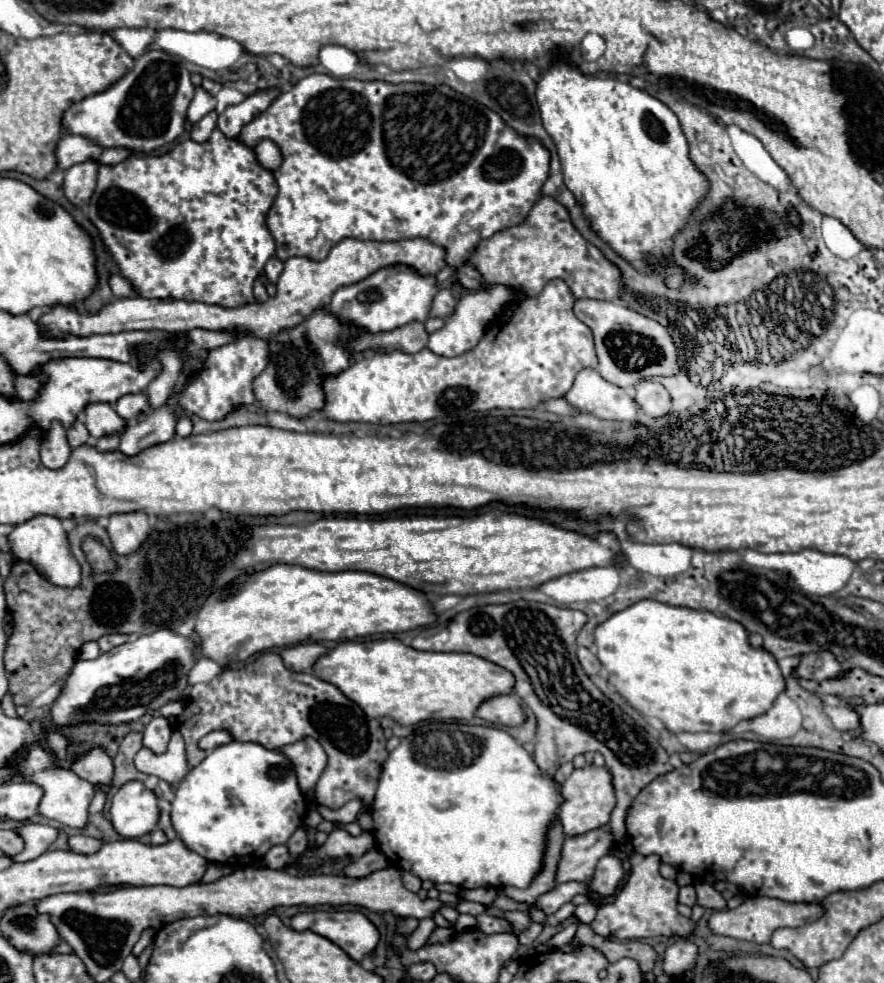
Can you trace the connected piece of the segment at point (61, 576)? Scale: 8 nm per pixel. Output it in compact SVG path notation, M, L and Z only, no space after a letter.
M36 516L24 524L14 526L12 534L8 536L10 548L14 558L30 562L32 566L36 566L36 570L46 576L52 584L58 586L68 586L74 588L80 584L80 566L74 560L72 552L70 552L70 544L68 544L68 534L62 528L60 518L54 516Z

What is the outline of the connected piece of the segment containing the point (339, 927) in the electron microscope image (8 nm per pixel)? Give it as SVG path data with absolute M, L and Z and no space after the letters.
M302 912L292 918L290 926L298 932L310 930L332 940L356 962L370 954L380 940L376 926L362 912Z

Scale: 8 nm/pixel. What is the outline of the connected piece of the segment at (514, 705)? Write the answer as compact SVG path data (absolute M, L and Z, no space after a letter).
M496 694L488 700L484 700L476 716L482 720L488 720L492 724L504 724L504 726L516 726L524 722L524 714L520 708L520 702L512 694Z

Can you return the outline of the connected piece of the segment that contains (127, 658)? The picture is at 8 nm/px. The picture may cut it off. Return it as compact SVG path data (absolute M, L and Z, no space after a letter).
M156 630L144 634L134 642L126 642L118 648L112 648L106 654L100 654L96 660L78 660L62 688L62 694L54 702L52 718L56 726L80 724L80 722L102 722L102 724L122 724L132 722L144 716L146 712L158 710L168 702L182 700L188 686L188 672L196 664L196 642L188 636L180 636L172 630Z

